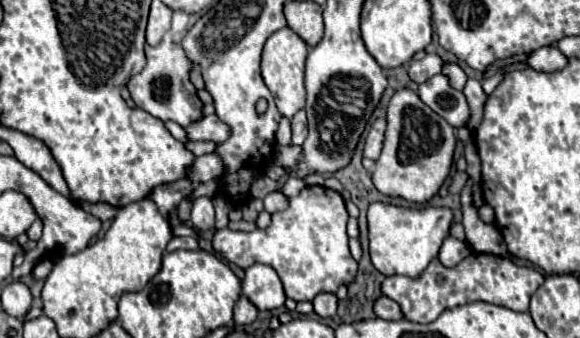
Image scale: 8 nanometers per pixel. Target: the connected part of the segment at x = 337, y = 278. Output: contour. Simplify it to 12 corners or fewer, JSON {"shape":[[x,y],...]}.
{"shape":[[305,186],[265,230],[215,230],[231,264],[313,300],[357,276],[345,202]]}

